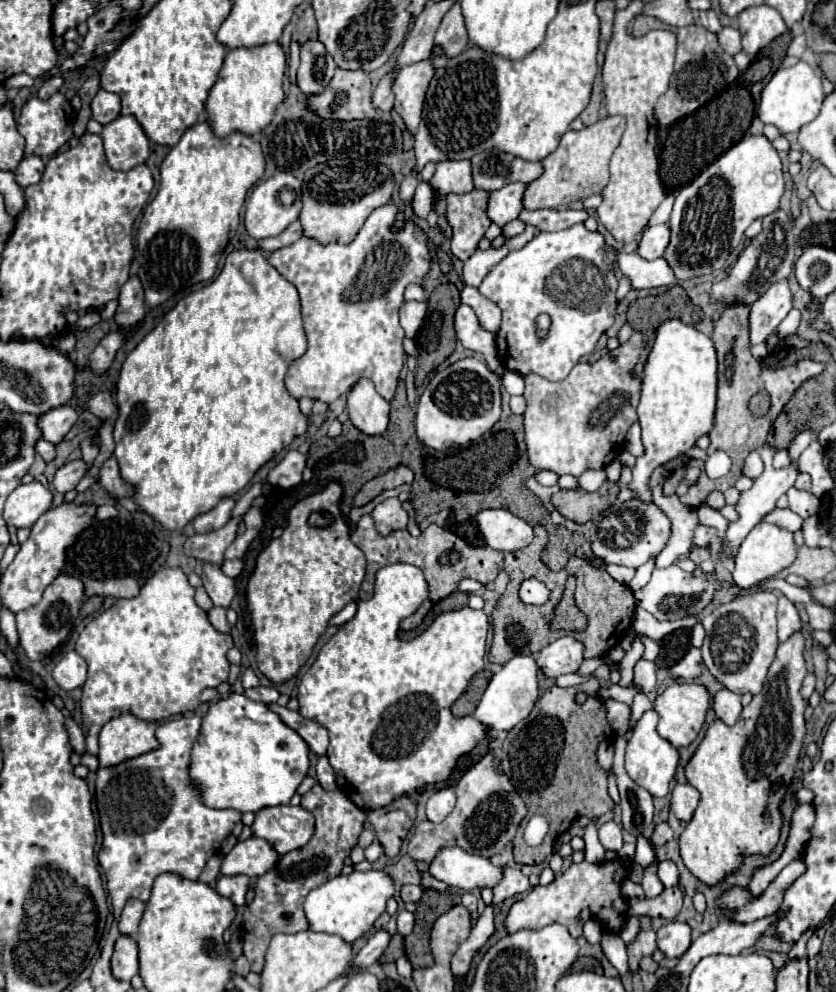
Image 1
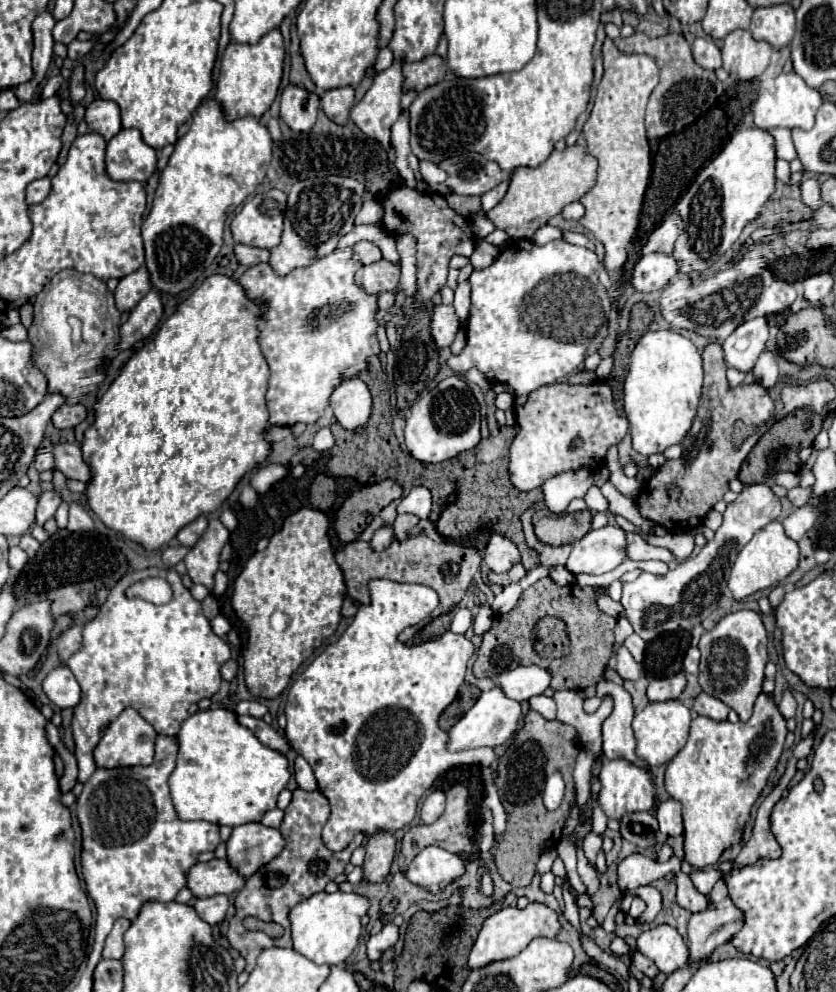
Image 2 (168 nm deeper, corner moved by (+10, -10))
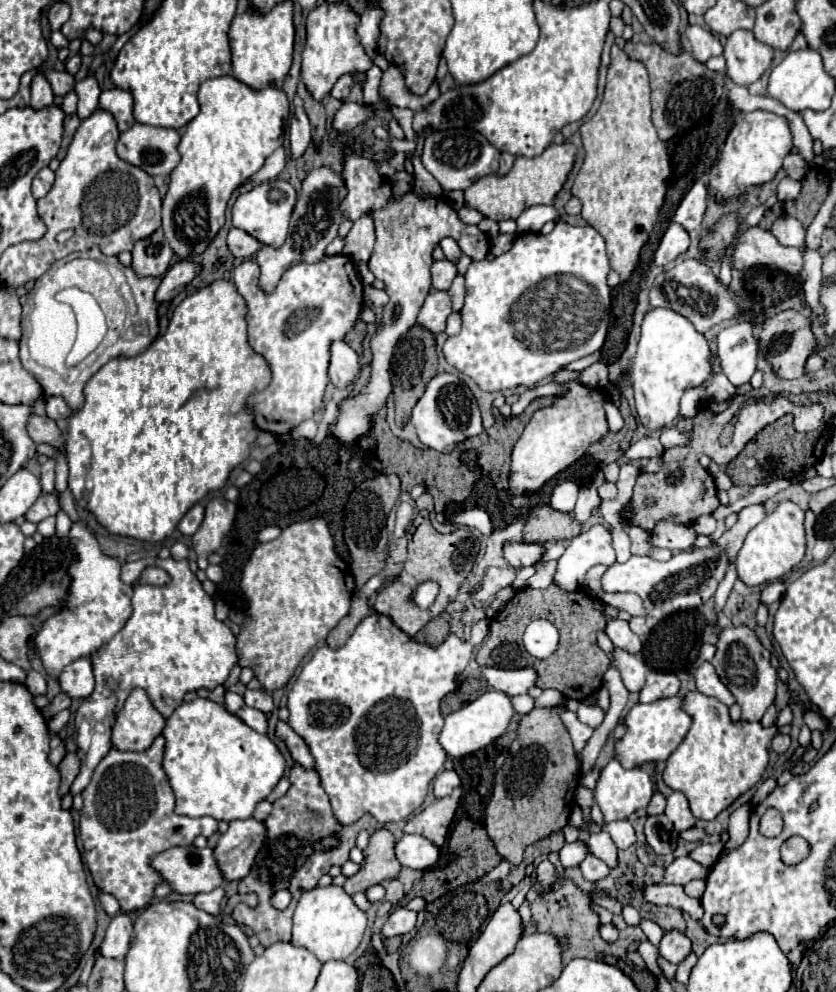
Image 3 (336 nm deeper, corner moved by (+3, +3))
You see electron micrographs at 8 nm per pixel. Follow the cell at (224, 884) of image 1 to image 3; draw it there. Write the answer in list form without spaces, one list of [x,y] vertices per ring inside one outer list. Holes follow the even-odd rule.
[[[214,888],[212,892],[206,892],[206,894],[196,894],[194,898],[194,906],[212,914],[212,916],[218,916],[220,914],[220,904],[222,904],[222,898],[224,898],[224,888]]]

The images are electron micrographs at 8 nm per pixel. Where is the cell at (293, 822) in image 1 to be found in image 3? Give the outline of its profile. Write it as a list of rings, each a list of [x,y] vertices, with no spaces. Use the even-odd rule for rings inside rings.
[[[254,818],[230,822],[228,830],[220,836],[214,848],[214,858],[218,862],[218,868],[226,884],[242,880],[248,874],[262,842],[264,842],[262,822]]]

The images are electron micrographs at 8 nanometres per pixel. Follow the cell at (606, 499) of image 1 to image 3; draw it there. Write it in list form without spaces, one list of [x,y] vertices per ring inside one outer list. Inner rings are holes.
[[[536,506],[524,526],[524,542],[556,542],[578,536],[582,526],[568,514],[556,514],[550,506]]]

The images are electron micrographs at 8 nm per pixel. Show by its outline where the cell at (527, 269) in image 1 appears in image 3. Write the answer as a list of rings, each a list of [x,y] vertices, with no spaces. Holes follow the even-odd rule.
[[[558,222],[556,228],[550,232],[550,234],[534,234],[534,232],[528,232],[528,234],[520,234],[512,246],[512,250],[508,250],[506,254],[502,256],[496,256],[494,260],[480,260],[480,262],[472,262],[468,266],[468,272],[466,272],[466,302],[460,310],[460,316],[462,316],[462,328],[456,336],[450,336],[446,338],[444,346],[442,346],[442,354],[446,358],[446,362],[450,366],[454,366],[456,370],[464,372],[466,376],[470,376],[484,392],[500,392],[500,390],[514,390],[518,386],[524,386],[524,388],[534,388],[540,380],[556,374],[558,370],[562,370],[566,364],[578,360],[578,358],[584,358],[596,350],[602,348],[604,344],[604,338],[606,338],[606,330],[608,330],[608,310],[610,310],[610,288],[606,284],[606,276],[610,272],[610,266],[608,266],[608,258],[606,258],[606,248],[604,248],[604,238],[592,228],[592,226],[584,226],[584,228],[576,228],[576,226],[570,226],[570,224],[564,224],[564,222]],[[548,340],[566,340],[568,342],[568,348],[562,348],[562,350],[554,350],[554,352],[548,352]]]

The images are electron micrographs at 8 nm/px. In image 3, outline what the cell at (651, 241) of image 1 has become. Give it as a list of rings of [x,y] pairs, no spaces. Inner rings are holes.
[[[698,180],[688,194],[684,196],[684,200],[680,202],[676,214],[674,214],[674,222],[680,222],[688,232],[698,228],[704,212],[706,212],[706,204],[708,204],[708,188],[702,180]]]

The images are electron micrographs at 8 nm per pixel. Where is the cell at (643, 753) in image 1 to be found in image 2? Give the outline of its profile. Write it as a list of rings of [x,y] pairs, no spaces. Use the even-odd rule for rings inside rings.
[[[625,757],[613,759],[613,761],[605,761],[601,773],[601,793],[599,793],[599,803],[605,809],[607,817],[613,819],[621,819],[625,811],[633,813],[633,811],[651,811],[655,805],[655,775],[651,769],[643,769],[631,761],[627,761]]]

